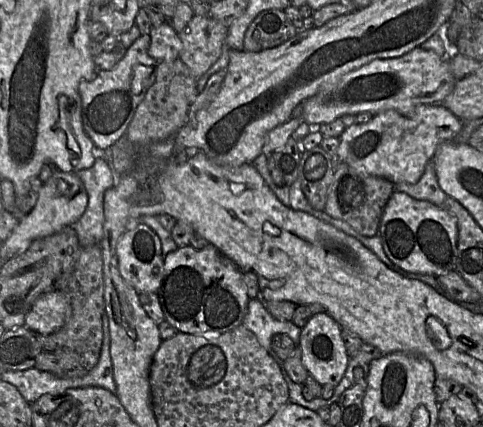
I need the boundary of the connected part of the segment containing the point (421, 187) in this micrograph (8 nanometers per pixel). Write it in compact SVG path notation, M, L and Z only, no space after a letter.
M432 159L427 163L425 171L417 183L400 182L394 185L397 191L404 192L418 200L429 201L439 207L443 206L448 197L440 188Z

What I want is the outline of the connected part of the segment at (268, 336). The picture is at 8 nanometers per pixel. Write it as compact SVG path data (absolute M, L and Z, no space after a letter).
M252 298L248 302L247 312L242 323L256 336L260 345L268 352L272 351L271 341L278 333L287 334L298 346L301 328L291 321L280 321L274 318L260 298Z

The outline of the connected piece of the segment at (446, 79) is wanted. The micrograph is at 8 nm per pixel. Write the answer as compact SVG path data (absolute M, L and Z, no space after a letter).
M416 47L400 57L373 60L324 85L314 96L304 101L301 118L312 127L361 112L375 115L386 110L395 110L410 118L415 115L418 105L442 104L451 93L454 83L447 57Z

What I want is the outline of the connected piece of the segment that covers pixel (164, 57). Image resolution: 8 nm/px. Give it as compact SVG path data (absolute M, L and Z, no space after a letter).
M169 21L158 27L152 26L149 36L148 54L156 61L171 61L179 58L183 42Z

